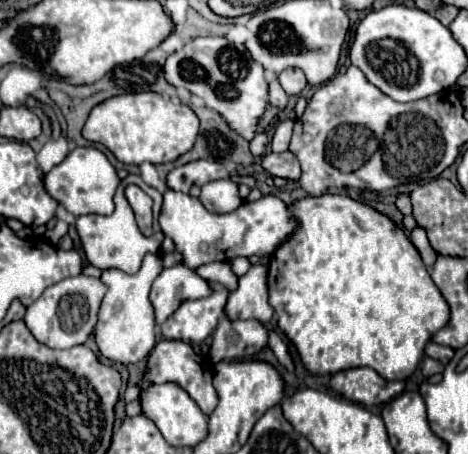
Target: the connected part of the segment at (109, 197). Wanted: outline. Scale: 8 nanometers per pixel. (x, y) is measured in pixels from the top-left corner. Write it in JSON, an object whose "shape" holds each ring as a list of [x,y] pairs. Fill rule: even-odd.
{"shape":[[[75,147],[59,165],[43,175],[43,185],[45,191],[75,217],[87,213],[109,215],[113,213],[113,195],[119,187],[119,177],[105,153],[95,147]]]}

